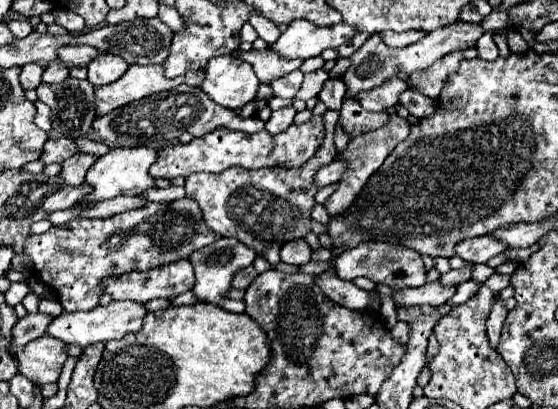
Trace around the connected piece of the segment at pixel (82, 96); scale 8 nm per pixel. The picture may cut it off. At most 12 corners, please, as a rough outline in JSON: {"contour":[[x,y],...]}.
{"contour":[[67,77],[41,83],[51,137],[85,137],[95,119],[95,87]]}

